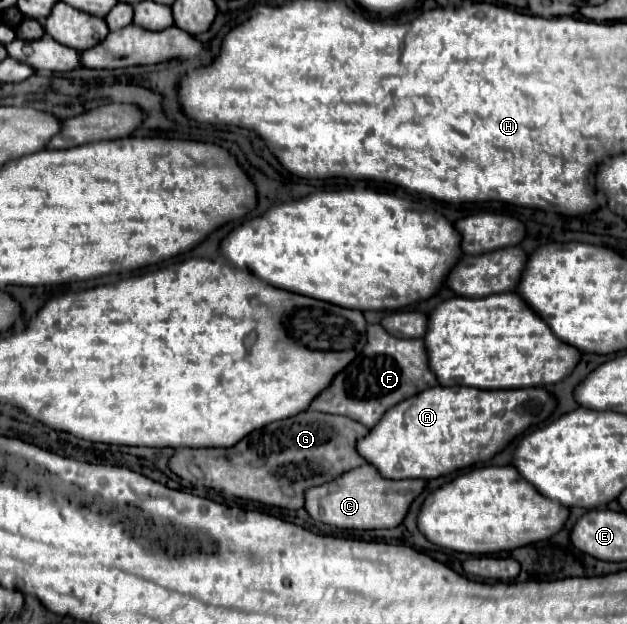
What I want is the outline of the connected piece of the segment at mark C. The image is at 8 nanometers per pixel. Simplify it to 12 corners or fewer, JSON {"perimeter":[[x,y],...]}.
{"perimeter":[[365,464],[309,490],[305,508],[337,528],[397,528],[425,480]]}

